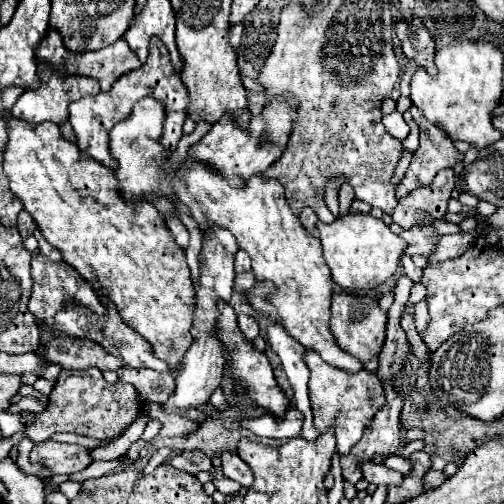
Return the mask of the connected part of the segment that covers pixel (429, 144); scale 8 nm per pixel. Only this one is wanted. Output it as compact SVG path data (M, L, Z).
M412 105L410 108L416 124L420 126L420 146L414 152L414 158L410 162L410 168L406 170L404 180L398 186L398 196L406 196L412 190L420 188L420 186L428 186L432 182L432 178L444 170L444 168L452 168L456 162L464 160L464 154L458 152L452 146L452 140L444 134L444 136L430 136L434 132L444 132L442 128L438 128L436 124L428 122L422 114L422 110Z

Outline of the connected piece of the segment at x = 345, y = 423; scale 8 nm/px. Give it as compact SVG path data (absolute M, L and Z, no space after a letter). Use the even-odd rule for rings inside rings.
M314 350L304 352L304 362L310 368L310 402L314 410L314 424L316 430L322 432L324 428L334 428L336 442L338 442L338 454L348 454L350 448L360 440L364 434L364 428L372 422L372 416L384 406L386 396L382 388L382 380L378 374L368 370L358 372L346 372L340 368L334 368L326 364Z

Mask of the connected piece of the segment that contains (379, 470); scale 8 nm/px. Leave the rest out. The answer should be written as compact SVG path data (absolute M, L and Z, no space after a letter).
M364 462L362 474L370 484L376 484L376 486L380 486L380 484L386 484L386 486L400 484L400 480L402 480L400 472L394 472L390 468L386 468L384 464L374 464L374 462Z

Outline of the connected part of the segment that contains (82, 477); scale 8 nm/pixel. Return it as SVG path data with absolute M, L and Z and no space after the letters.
M124 457L118 458L113 461L94 461L85 470L69 475L69 480L82 482L90 478L98 478L110 471L117 469L123 462Z

